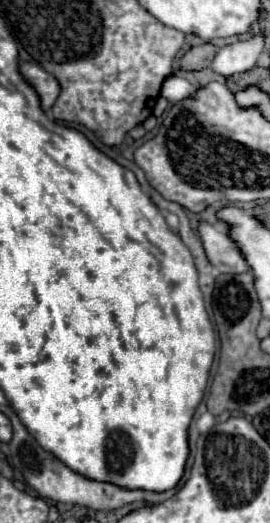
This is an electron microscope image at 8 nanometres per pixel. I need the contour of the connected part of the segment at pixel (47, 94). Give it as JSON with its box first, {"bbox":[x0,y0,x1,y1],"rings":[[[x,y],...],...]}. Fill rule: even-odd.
{"bbox":[19,63,59,113],"rings":[[[19,63],[19,71],[21,71],[21,77],[37,91],[39,101],[41,101],[41,109],[45,113],[51,113],[51,107],[59,95],[57,79],[35,63]]]}

